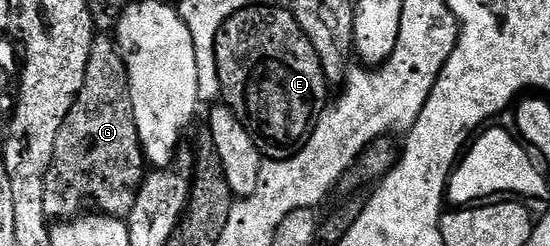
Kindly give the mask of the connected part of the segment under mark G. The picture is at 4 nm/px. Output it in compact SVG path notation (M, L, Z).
M94 40L85 82L59 139L55 139L55 155L45 183L46 215L49 219L69 219L86 208L85 201L94 201L100 212L125 219L135 207L137 190L146 176L147 162L135 127L125 59L116 40Z

